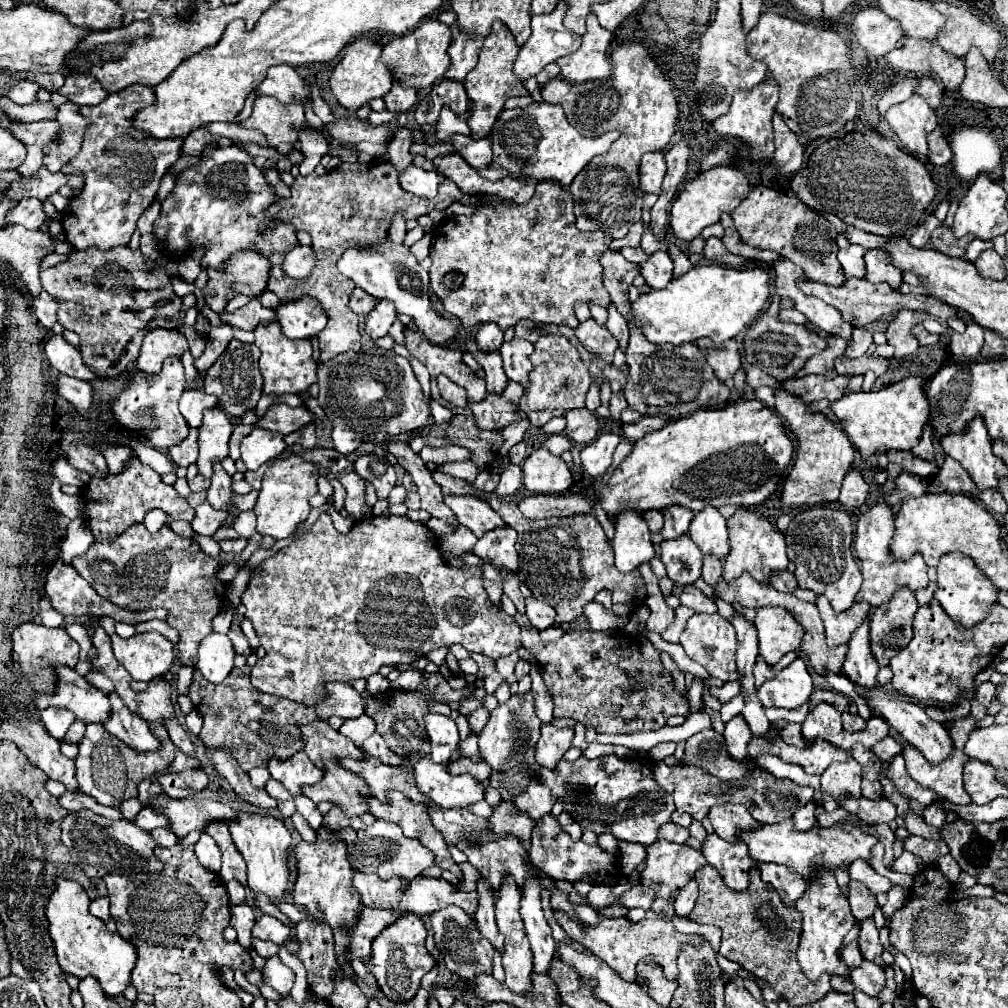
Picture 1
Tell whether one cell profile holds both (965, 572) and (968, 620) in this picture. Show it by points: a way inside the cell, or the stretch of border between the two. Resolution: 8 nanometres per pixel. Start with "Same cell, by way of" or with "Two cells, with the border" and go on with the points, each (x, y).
Same cell, by way of (967, 597)

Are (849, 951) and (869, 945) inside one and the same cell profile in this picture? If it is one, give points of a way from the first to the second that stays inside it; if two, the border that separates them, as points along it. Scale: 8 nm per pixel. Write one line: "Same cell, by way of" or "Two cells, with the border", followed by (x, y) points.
Two cells, with the border (857, 924), (859, 925), (859, 935), (857, 940), (858, 947), (860, 948), (860, 951), (862, 952), (862, 955), (864, 956), (865, 960)

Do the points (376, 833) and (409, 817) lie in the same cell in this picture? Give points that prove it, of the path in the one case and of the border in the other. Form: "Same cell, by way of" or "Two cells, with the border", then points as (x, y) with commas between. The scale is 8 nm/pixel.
Two cells, with the border (377, 819), (384, 819), (384, 821), (395, 823), (398, 827), (402, 828), (406, 837), (418, 839), (422, 845), (427, 847), (427, 850), (431, 851)

